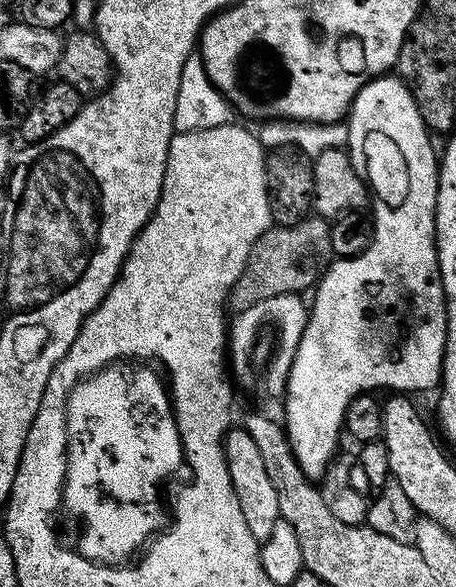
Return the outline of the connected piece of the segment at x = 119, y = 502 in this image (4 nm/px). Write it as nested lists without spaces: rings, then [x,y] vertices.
[[[142,364],[99,373],[90,381],[79,383],[76,394],[73,394],[66,412],[70,459],[67,460],[63,506],[81,521],[81,539],[75,542],[75,546],[84,558],[102,562],[104,566],[128,563],[142,549],[140,546],[160,528],[161,498],[157,489],[168,474],[177,469],[180,471],[183,466],[181,438],[170,421],[167,402],[157,378]]]

